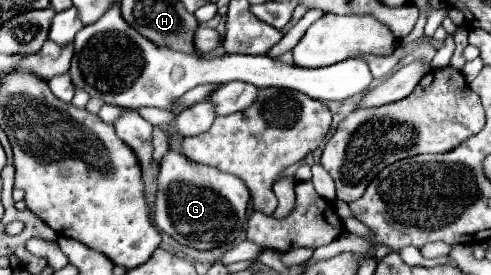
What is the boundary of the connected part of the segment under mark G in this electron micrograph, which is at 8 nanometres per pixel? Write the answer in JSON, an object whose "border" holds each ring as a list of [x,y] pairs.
{"border":[[[170,150],[160,162],[154,224],[178,244],[196,250],[212,250],[232,244],[244,230],[248,200],[250,192],[240,178],[220,172],[212,166],[192,162],[180,152]]]}

